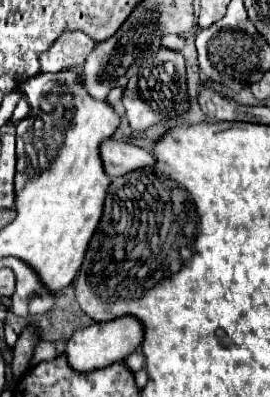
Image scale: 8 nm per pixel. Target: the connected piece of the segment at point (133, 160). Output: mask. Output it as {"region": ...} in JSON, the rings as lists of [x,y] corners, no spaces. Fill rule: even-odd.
{"region":[[[109,139],[107,143],[101,145],[101,159],[103,159],[103,167],[111,179],[121,177],[135,169],[155,165],[155,157],[149,151],[145,151],[137,145],[131,145],[131,143],[115,141],[115,139]]]}

